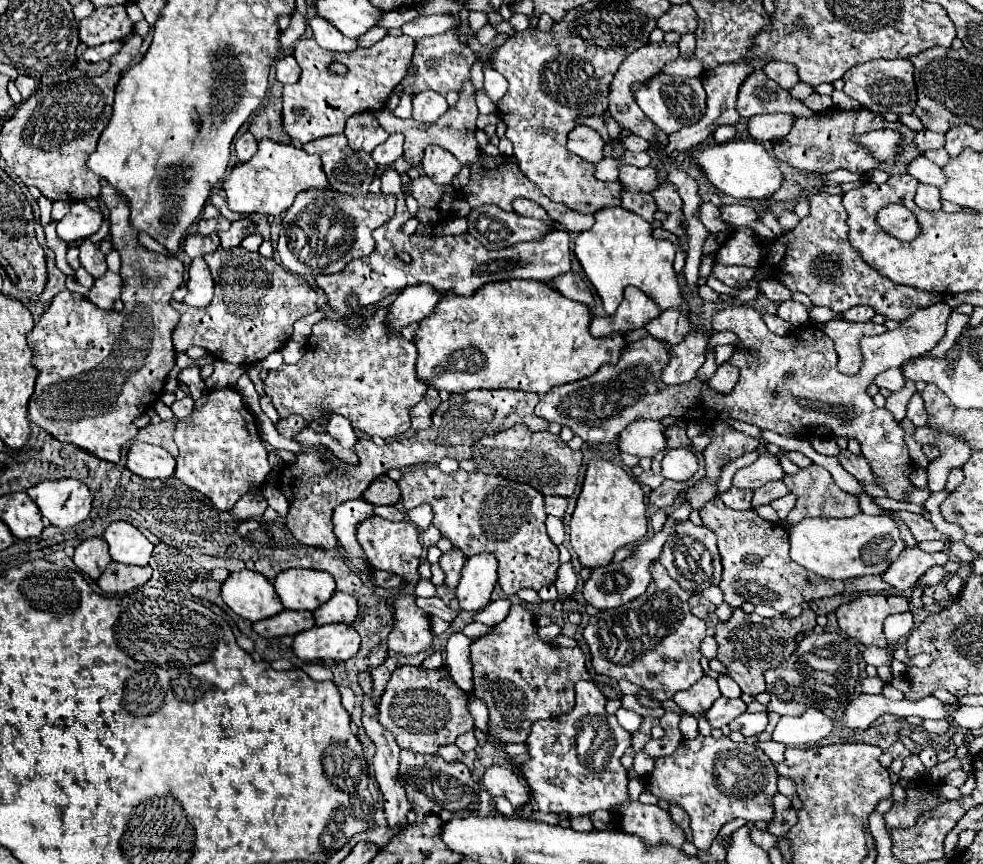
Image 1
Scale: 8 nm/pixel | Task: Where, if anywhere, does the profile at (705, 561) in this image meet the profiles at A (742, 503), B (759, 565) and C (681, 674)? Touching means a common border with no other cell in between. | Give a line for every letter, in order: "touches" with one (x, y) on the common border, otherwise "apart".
A: apart
B: touches (717, 550)
C: touches (674, 578)

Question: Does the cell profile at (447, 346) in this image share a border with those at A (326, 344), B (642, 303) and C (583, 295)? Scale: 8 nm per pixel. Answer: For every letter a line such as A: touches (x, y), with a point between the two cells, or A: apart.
A: touches (415, 365)
B: touches (601, 336)
C: touches (567, 296)

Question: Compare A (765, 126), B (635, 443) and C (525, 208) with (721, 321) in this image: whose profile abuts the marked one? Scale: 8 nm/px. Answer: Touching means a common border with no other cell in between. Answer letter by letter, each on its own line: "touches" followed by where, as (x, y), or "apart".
A: apart
B: touches (636, 420)
C: apart

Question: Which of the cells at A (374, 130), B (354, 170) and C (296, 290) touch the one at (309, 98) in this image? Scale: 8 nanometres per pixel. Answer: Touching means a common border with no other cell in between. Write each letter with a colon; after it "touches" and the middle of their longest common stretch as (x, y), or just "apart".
A: touches (351, 116)
B: touches (323, 136)
C: apart

